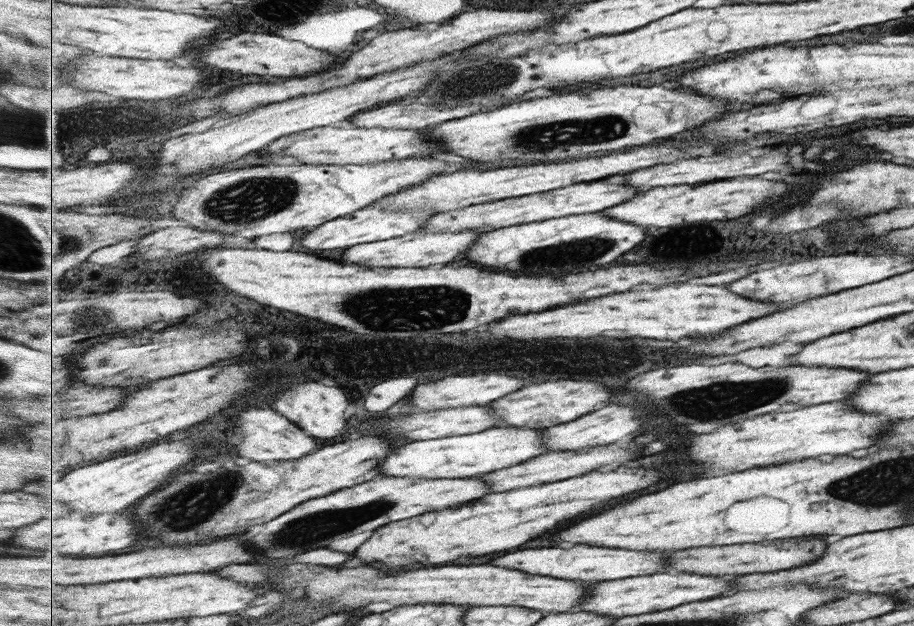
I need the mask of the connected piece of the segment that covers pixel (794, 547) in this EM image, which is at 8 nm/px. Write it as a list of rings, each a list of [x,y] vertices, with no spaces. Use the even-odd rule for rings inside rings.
[[[777,540],[769,544],[733,544],[733,546],[715,546],[715,548],[693,548],[681,550],[671,556],[671,562],[677,570],[687,572],[705,572],[705,575],[719,574],[753,574],[753,572],[777,572],[777,570],[791,570],[805,566],[817,560],[825,552],[823,540]]]

